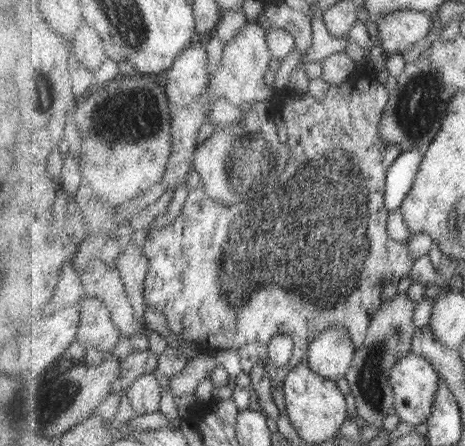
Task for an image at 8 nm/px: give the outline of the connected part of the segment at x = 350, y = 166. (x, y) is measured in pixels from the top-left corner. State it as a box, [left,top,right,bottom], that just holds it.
[144,77,416,387]

